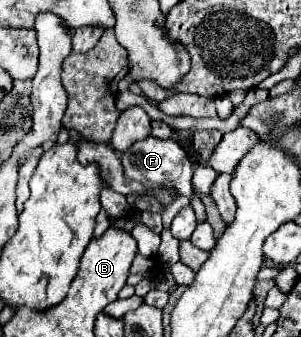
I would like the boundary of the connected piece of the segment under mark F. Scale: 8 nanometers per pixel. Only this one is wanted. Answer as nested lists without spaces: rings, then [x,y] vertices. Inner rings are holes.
[[[145,138],[135,142],[129,150],[125,150],[121,154],[121,162],[123,162],[123,172],[129,180],[137,180],[147,188],[155,188],[155,186],[173,186],[177,188],[183,196],[191,198],[193,196],[193,186],[191,186],[191,176],[193,176],[193,164],[189,162],[185,150],[173,140],[159,140],[159,138]]]

